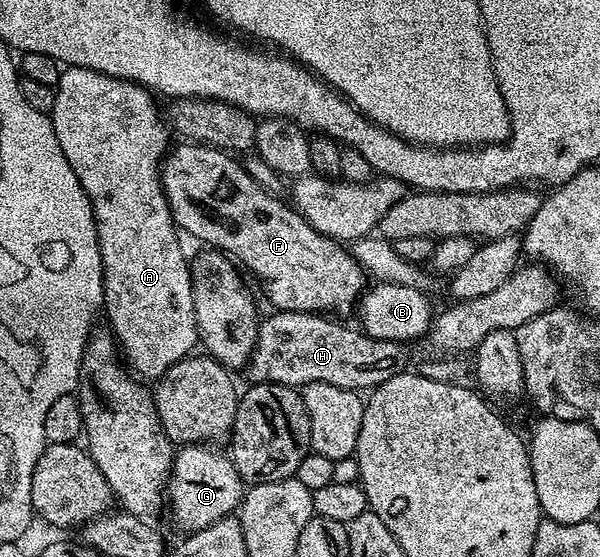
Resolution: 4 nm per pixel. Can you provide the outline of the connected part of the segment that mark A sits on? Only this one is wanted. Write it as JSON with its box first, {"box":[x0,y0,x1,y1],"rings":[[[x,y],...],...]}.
{"box":[49,66,197,380],"rings":[[[73,66],[59,75],[55,103],[49,115],[61,152],[65,152],[65,160],[69,160],[69,168],[73,168],[95,214],[95,231],[103,265],[103,306],[111,321],[109,329],[126,365],[136,375],[144,374],[139,376],[150,380],[157,380],[173,363],[188,357],[194,351],[191,349],[197,346],[191,267],[175,235],[177,227],[161,177],[161,159],[169,150],[169,126],[164,115],[159,115],[155,101],[157,98],[152,91],[135,82]]]}

